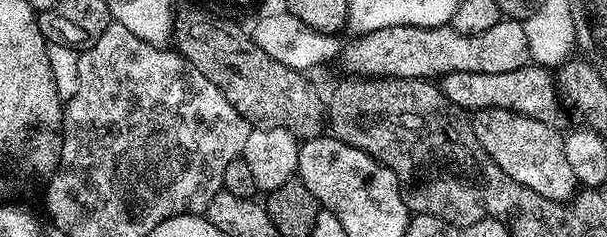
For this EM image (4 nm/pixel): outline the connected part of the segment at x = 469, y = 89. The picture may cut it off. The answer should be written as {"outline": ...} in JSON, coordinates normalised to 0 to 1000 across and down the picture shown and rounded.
{"outline":[[[878,266],[850,300],[822,308],[745,300],[727,329],[725,380],[743,447],[751,443],[758,460],[774,460],[773,468],[835,460],[885,511],[906,519],[914,506],[913,473],[921,473],[923,460],[923,414],[908,295]]]}

